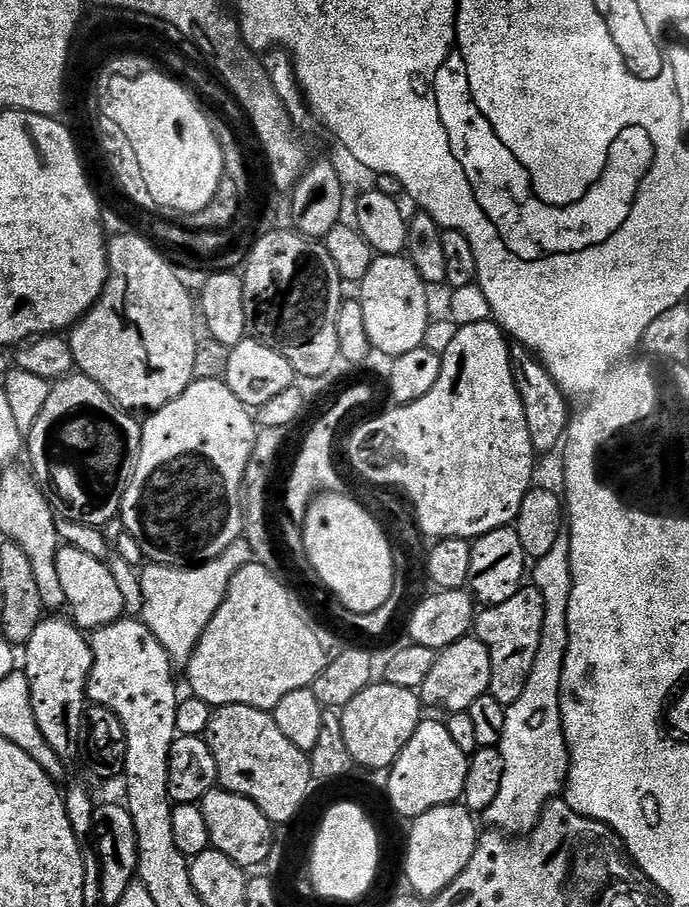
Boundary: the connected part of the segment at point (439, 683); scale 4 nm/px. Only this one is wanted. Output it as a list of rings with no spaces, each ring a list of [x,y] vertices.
[[[469,634],[437,651],[434,667],[426,682],[422,682],[418,695],[427,707],[429,704],[432,708],[441,708],[444,714],[466,712],[478,698],[489,695],[491,677],[490,650],[475,635]]]

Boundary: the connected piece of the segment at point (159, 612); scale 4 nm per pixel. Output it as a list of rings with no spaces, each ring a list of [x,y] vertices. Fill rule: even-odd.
[[[241,538],[226,546],[222,554],[205,564],[172,568],[168,564],[149,563],[139,573],[144,625],[152,631],[154,638],[158,638],[158,642],[162,642],[162,646],[177,665],[187,665],[206,626],[210,626],[210,618],[214,618],[218,606],[222,606],[234,574],[238,574],[238,570],[242,570],[242,566],[246,566],[251,560],[250,546],[247,540]]]

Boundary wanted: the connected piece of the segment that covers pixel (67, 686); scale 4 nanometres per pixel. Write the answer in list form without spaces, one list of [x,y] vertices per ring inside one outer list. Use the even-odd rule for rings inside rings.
[[[45,618],[41,620],[38,630],[34,630],[34,634],[28,640],[26,651],[28,653],[25,656],[23,653],[22,656],[22,670],[30,682],[30,694],[34,706],[34,718],[38,718],[38,730],[42,734],[42,738],[46,738],[46,742],[54,750],[54,754],[58,754],[65,762],[71,762],[75,756],[81,755],[80,727],[88,700],[88,675],[92,669],[92,645],[89,637],[77,628],[71,619]]]

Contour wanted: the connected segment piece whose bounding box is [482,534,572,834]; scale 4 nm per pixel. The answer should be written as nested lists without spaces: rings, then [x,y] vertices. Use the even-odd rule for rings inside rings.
[[[560,535],[551,550],[547,554],[542,554],[542,558],[531,565],[530,584],[540,591],[544,603],[544,621],[538,642],[538,654],[534,658],[526,690],[522,690],[522,698],[507,705],[506,730],[502,730],[502,742],[499,747],[504,763],[502,790],[498,790],[494,806],[490,806],[482,814],[483,819],[488,819],[492,823],[489,825],[493,829],[505,834],[531,832],[539,822],[540,812],[545,804],[559,797],[568,782],[568,747],[560,713],[560,683],[568,645],[566,610],[570,606],[572,589],[570,542],[567,535]]]

